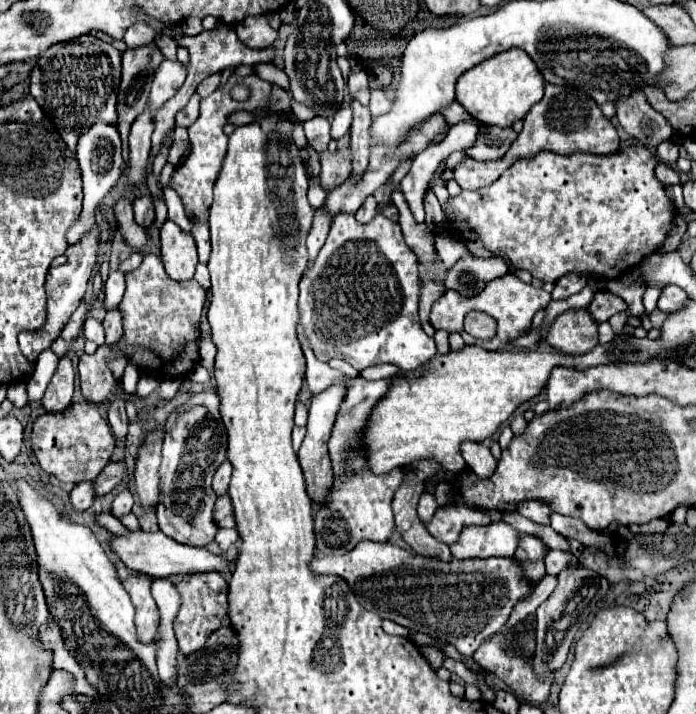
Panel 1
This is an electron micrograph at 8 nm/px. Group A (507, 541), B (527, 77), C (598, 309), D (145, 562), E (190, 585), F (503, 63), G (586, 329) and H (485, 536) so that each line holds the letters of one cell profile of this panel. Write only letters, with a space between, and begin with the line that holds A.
A H
B F
C
D
E
G

